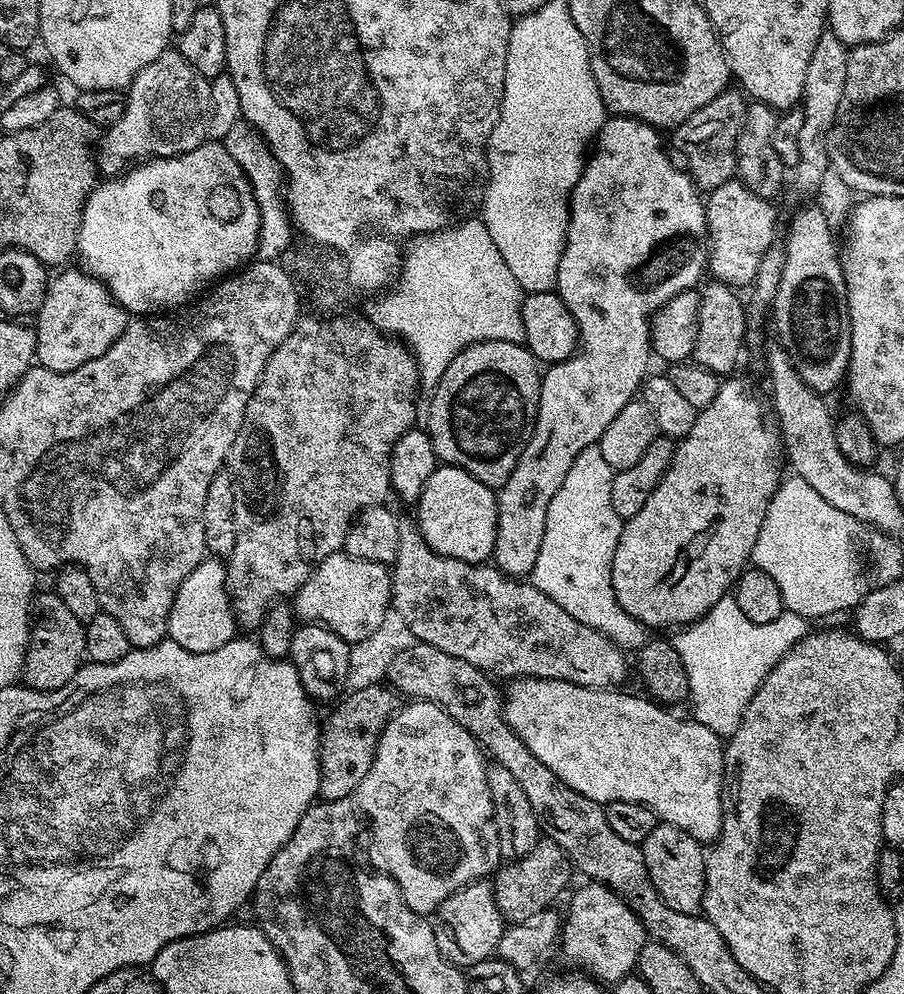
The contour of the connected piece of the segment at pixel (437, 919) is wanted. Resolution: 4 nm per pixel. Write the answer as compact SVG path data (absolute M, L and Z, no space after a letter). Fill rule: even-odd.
M487 879L476 880L458 889L450 898L440 903L434 913L432 929L445 958L457 968L466 970L478 962L489 959L499 949L506 921L498 910L492 893L492 885Z

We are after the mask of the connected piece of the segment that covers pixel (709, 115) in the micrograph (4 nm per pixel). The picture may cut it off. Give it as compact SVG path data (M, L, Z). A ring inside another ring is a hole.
M725 90L718 94L706 106L702 106L686 122L674 129L676 144L682 155L688 159L687 171L690 173L696 187L701 190L711 190L722 186L737 175L736 147L742 134L742 126L746 122L749 101L740 90Z

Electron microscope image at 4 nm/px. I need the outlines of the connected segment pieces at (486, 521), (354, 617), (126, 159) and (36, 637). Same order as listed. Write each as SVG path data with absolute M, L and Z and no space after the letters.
M438 466L434 474L430 474L418 501L420 532L429 546L438 554L458 558L467 564L485 563L491 557L496 541L496 497L497 493L493 489L478 482L478 478L474 478L466 470L451 466Z
M341 550L318 564L310 578L294 594L294 611L301 621L325 624L349 645L369 638L382 623L392 602L389 565L366 562Z
M178 50L162 53L142 69L132 79L126 97L124 113L106 128L98 144L98 168L105 177L123 173L133 162L186 154L209 139L209 77L198 74Z
M41 591L34 600L35 627L33 627L28 653L24 659L22 680L29 688L39 692L49 692L66 686L66 682L70 682L70 678L74 678L76 671L85 663L86 657L84 655L84 625L78 618L74 618L74 614L70 614L66 602L62 602L62 598L58 598L55 591L43 592Z

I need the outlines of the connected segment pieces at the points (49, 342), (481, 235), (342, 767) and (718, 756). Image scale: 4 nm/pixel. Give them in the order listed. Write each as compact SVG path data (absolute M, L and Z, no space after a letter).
M72 267L57 271L60 273L49 279L46 298L34 316L35 363L55 372L78 370L78 366L106 354L127 330L130 319L129 313L108 293L108 287L99 278Z
M476 218L476 220L467 220L468 219L465 219L463 222L453 223L451 226L442 228L438 232L429 232L411 237L403 249L400 271L394 283L383 294L377 295L375 299L373 299L377 300L368 308L369 313L367 312L367 315L381 332L393 338L399 338L403 343L407 344L408 349L412 352L413 358L416 359L418 374L420 375L420 387L424 390L431 390L438 386L442 374L446 374L446 366L450 366L450 362L454 362L456 355L466 346L477 344L478 342L486 342L487 340L524 344L522 306L524 305L526 293L524 289L518 286L518 281L514 279L514 274L510 274L510 266L506 266L506 262L502 258L502 253L498 251L498 246L494 246L494 238L490 238L490 230L486 230L483 219Z
M381 682L347 693L336 706L328 721L323 721L320 734L320 796L325 801L351 797L362 778L366 778L374 762L378 738L398 707L398 696L387 683Z
M529 676L513 679L509 684L512 685L509 686L508 692L506 688L502 696L504 701L503 718L505 722L511 726L514 734L518 734L518 738L522 738L522 742L530 750L530 754L534 754L534 758L538 758L538 762L550 766L550 770L554 770L556 777L566 786L578 790L578 794L590 798L595 804L601 806L609 804L610 802L630 802L631 804L646 806L657 818L663 821L663 823L678 826L682 830L686 830L686 834L690 834L701 842L714 842L720 837L722 818L724 817L725 741L721 739L717 732L710 730L704 724L699 724L694 718L683 720L682 717L675 716L675 714L672 713L675 711L661 706L657 701L644 694L641 694L641 696L631 696L628 692L620 692L624 690L587 688L586 686L578 686L574 682L543 680L542 678L530 678Z

